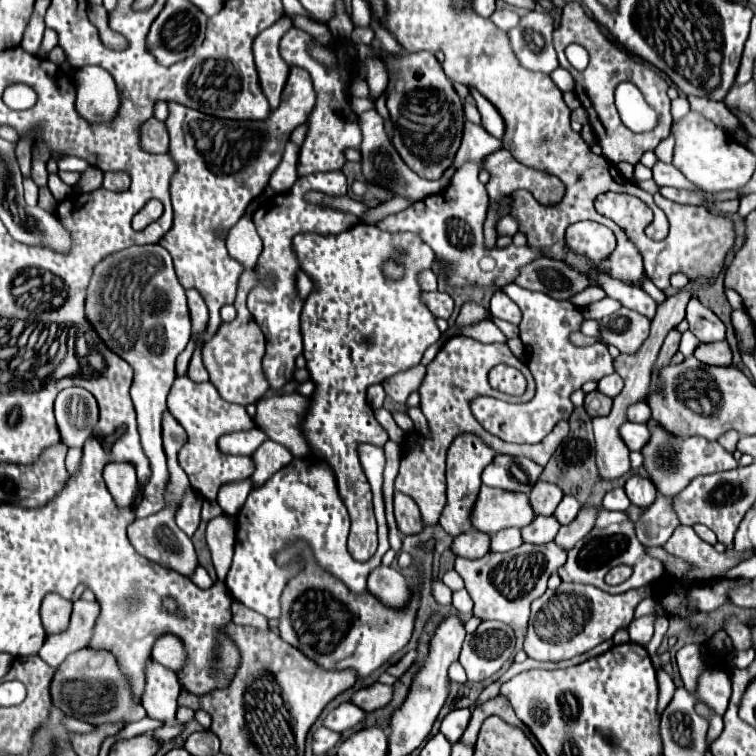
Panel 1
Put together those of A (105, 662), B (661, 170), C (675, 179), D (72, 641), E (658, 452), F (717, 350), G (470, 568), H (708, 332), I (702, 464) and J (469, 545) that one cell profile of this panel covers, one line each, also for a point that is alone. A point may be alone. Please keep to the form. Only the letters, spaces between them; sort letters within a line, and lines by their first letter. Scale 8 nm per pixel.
A
B C
D
E I
F
G
H
J

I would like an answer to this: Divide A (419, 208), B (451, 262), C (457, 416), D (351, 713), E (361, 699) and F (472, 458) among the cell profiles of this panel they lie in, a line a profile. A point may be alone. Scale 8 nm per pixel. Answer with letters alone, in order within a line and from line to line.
A B
C
D
E
F

